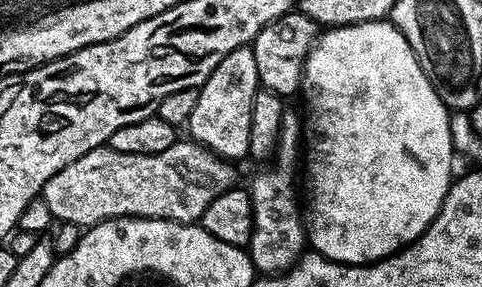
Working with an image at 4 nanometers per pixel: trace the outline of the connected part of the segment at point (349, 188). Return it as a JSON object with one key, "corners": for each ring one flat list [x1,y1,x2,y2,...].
{"corners":[[379,21,377,23,357,23,356,25,348,25,347,27,332,27,323,30,319,34,318,42,314,48,308,53,306,64,304,65,304,73,302,74,302,88,300,91,301,98,306,98,306,111,304,110,304,175,306,171,306,191,310,194,310,211,308,207,308,218,305,220,306,234,308,243,317,254,322,255,326,259,331,259,333,263,353,263,355,265,369,265,377,263,380,259,387,259,389,255,395,254,407,247,409,243,415,243,424,233,424,229,428,229,428,225,436,217,436,213,440,213,440,205,444,201,444,197,448,193,452,180,455,178,454,159,456,160,456,152,454,142,452,141,452,133,450,132,451,112,440,101,440,97,436,93,434,84,430,82,430,78,424,73,424,69,419,65,416,53,408,45,408,41,400,34,398,28,390,21]]}

